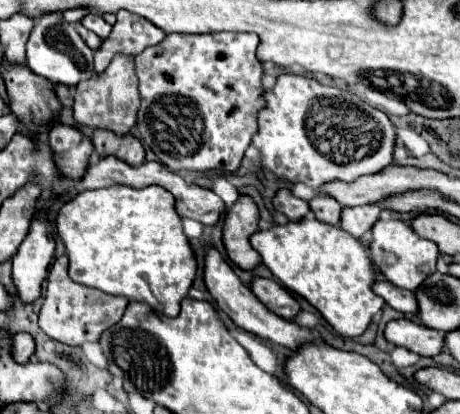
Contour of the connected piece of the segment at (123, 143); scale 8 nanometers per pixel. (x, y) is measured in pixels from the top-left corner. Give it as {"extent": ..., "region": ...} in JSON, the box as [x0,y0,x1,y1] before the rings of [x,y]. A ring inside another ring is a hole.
{"extent":[92,130,144,166],"region":[[[96,130],[92,136],[92,144],[100,158],[118,156],[118,160],[122,160],[130,166],[140,166],[144,162],[144,146],[138,138],[134,138],[130,134],[114,136],[114,132]]]}

